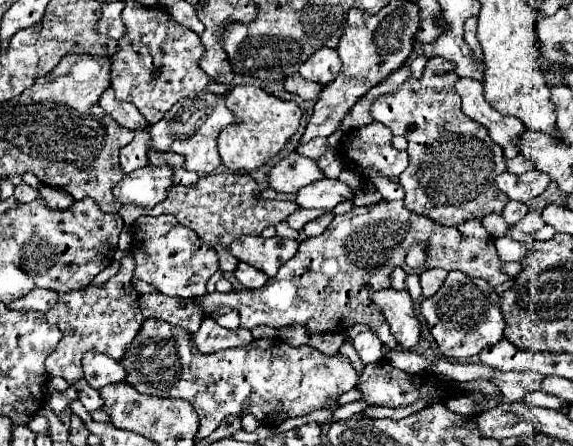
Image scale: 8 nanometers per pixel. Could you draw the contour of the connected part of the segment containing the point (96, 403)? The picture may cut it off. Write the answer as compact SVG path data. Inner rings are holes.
M85 380L77 382L75 388L79 390L79 400L81 400L81 404L87 408L87 412L103 410L103 398L101 398L99 392L97 392L95 388L91 388Z

